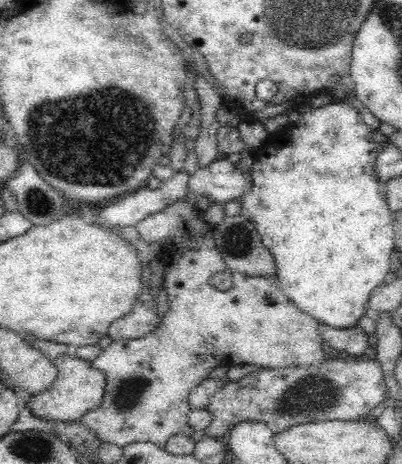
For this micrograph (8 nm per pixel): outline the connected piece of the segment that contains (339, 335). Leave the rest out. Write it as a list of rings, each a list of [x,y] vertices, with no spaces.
[[[319,323],[318,331],[320,337],[327,342],[328,346],[332,346],[346,355],[358,357],[364,354],[369,348],[367,336],[360,326],[352,326],[349,328],[331,328],[326,324]]]

